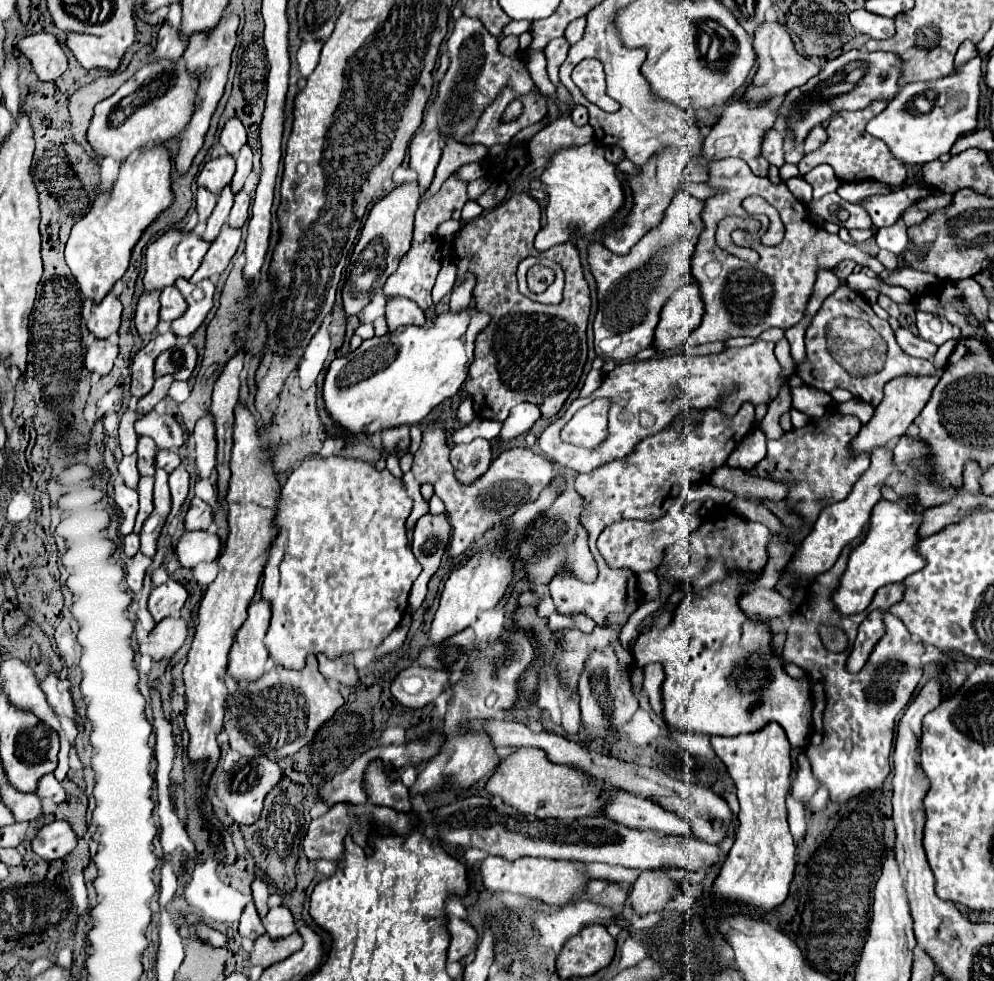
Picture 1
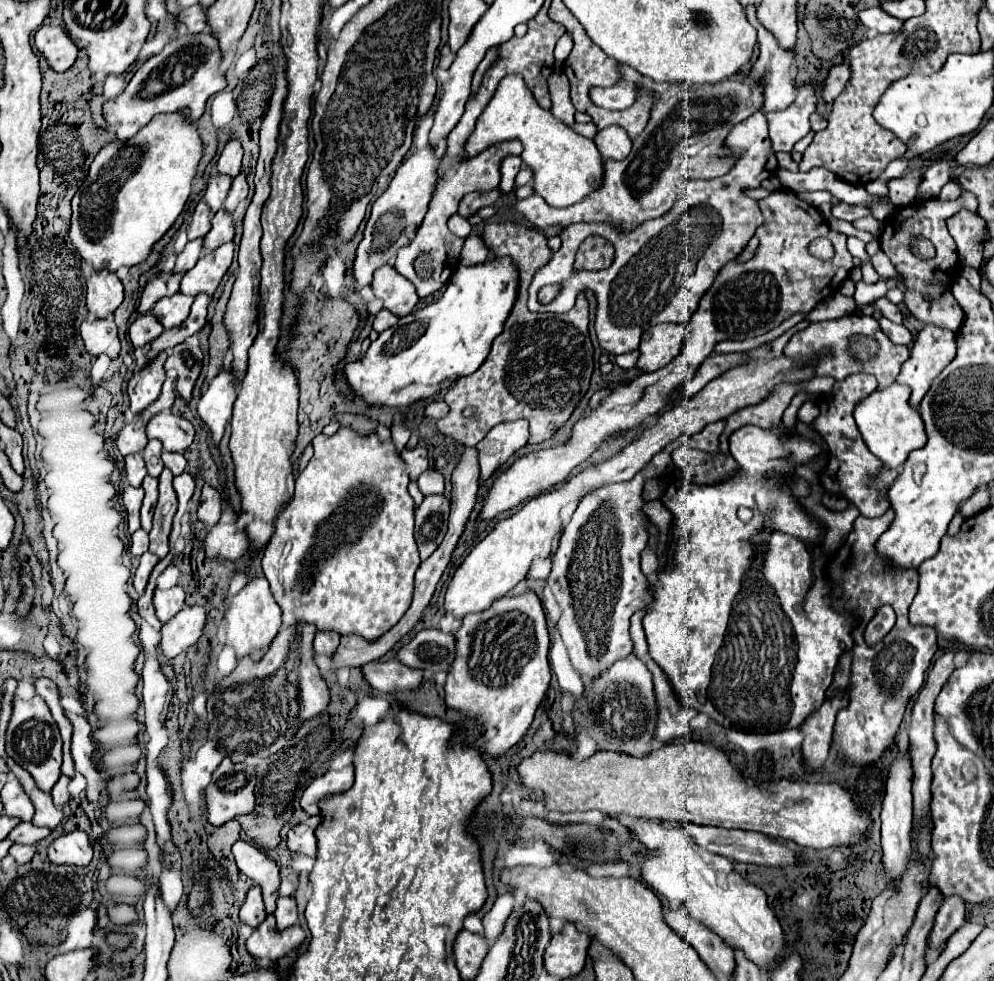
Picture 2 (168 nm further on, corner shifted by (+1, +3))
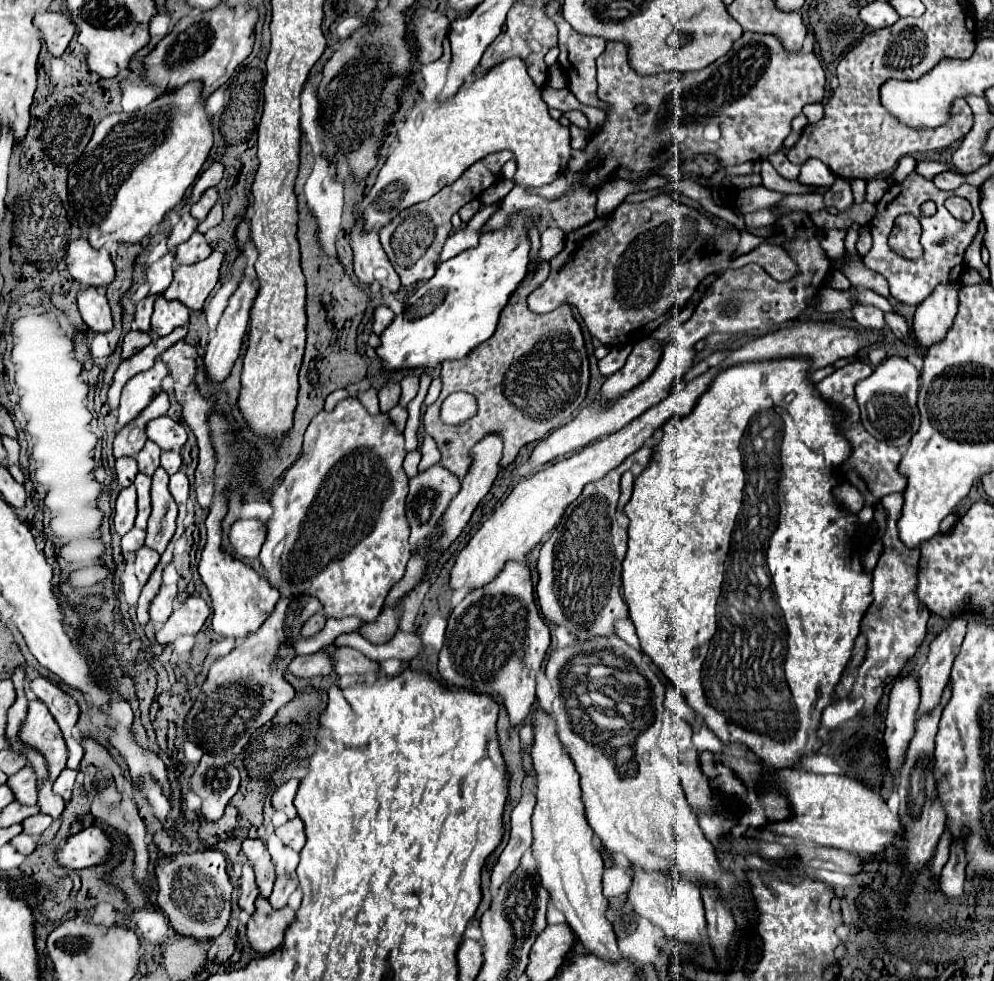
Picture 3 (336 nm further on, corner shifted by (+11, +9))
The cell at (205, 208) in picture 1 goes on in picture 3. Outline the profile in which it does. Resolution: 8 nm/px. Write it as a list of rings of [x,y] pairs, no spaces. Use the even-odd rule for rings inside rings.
[[[183,211],[179,223],[173,227],[171,235],[167,237],[167,247],[169,247],[169,251],[173,251],[173,249],[175,249],[177,245],[181,245],[183,241],[187,241],[189,235],[197,229],[197,225],[199,225],[199,221],[193,219],[193,217],[189,217],[189,211]]]

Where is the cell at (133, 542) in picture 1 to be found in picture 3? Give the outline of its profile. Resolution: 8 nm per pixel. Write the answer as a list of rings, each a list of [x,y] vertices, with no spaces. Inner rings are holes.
[[[133,527],[123,539],[121,539],[121,545],[123,545],[123,551],[125,553],[135,553],[137,549],[141,549],[145,545],[145,531]]]

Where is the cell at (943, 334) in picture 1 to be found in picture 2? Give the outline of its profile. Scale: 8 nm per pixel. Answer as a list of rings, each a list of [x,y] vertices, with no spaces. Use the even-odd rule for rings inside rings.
[[[963,193],[955,201],[917,201],[911,207],[899,207],[883,225],[883,233],[879,237],[883,253],[891,259],[895,269],[905,277],[905,305],[913,313],[917,321],[923,325],[937,325],[949,331],[959,331],[963,325],[963,311],[957,305],[957,301],[951,295],[951,275],[959,275],[959,257],[955,251],[955,241],[947,231],[945,219],[955,215],[959,209],[971,209],[977,213],[977,199],[971,193]],[[915,239],[927,239],[935,245],[937,255],[933,259],[919,259],[913,253],[913,241]]]

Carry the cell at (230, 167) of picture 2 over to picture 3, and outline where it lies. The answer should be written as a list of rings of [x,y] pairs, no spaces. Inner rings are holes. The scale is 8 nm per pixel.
[[[213,163],[193,185],[193,191],[191,191],[191,197],[189,197],[189,203],[197,203],[199,197],[209,189],[209,187],[215,187],[223,177],[223,165],[221,163]]]

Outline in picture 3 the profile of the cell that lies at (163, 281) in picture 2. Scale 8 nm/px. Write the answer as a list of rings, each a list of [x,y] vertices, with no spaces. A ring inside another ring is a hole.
[[[145,297],[137,303],[137,311],[135,311],[135,327],[143,333],[153,333],[151,331],[151,313],[153,313],[153,303],[155,297]]]

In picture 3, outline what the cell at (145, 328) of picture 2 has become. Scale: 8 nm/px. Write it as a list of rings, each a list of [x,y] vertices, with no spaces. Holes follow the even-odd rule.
[[[129,331],[121,343],[121,359],[133,357],[135,353],[139,353],[149,343],[151,343],[151,335],[141,333],[141,331]]]

